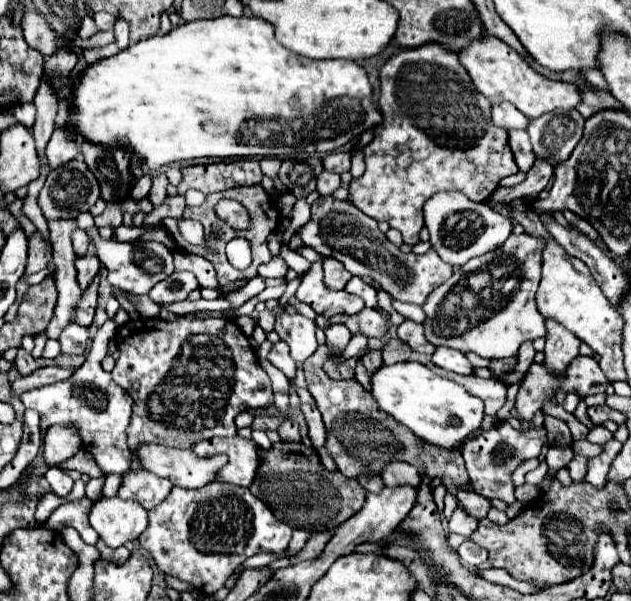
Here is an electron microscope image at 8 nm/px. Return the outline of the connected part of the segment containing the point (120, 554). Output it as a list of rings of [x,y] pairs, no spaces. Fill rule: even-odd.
[[[101,541],[97,543],[97,549],[99,549],[99,553],[101,553],[101,559],[107,559],[107,561],[111,561],[111,563],[115,563],[115,565],[123,565],[123,561],[127,561],[127,557],[131,555],[131,553],[127,551],[127,547],[107,549]]]

